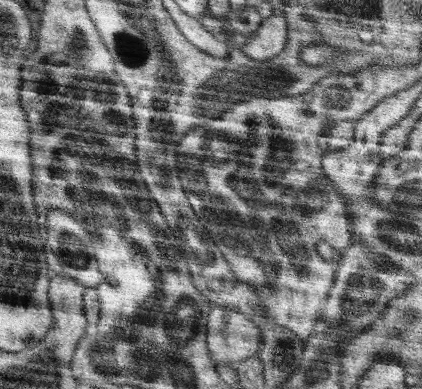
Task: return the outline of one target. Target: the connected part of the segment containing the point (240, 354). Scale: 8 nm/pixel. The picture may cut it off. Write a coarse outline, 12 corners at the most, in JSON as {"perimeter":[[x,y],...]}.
{"perimeter":[[215,307],[214,367],[258,353],[260,329],[244,313]]}

